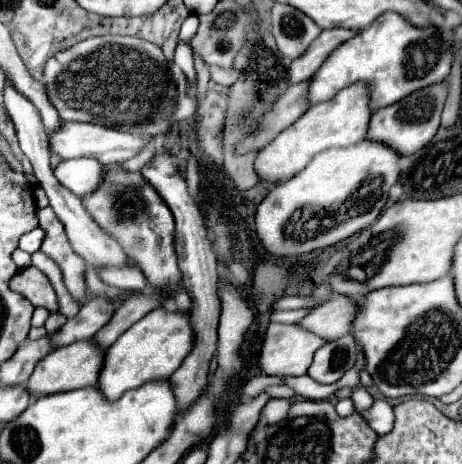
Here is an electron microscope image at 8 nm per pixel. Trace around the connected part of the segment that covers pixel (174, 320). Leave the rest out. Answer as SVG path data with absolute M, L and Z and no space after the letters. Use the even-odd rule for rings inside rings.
M157 307L147 313L135 325L131 325L105 353L103 367L99 373L97 389L105 395L107 401L119 399L125 391L141 387L149 381L169 379L171 373L181 365L185 355L193 347L193 331L189 327L189 315L181 315L179 311L167 311L165 307Z

